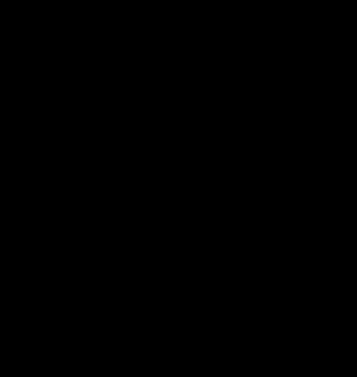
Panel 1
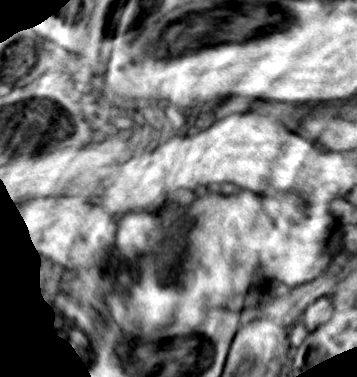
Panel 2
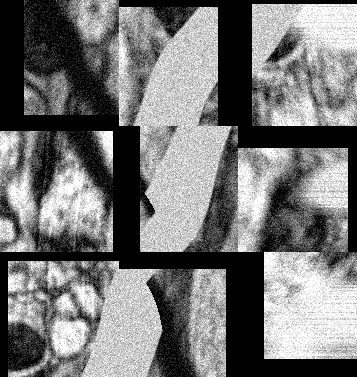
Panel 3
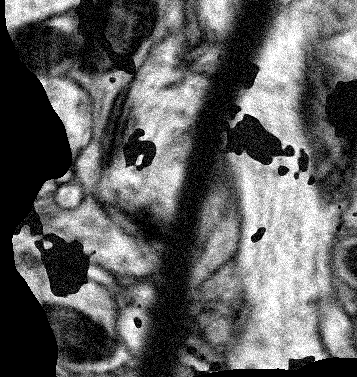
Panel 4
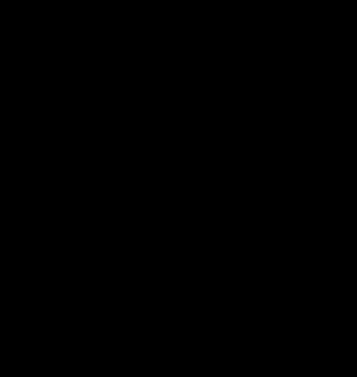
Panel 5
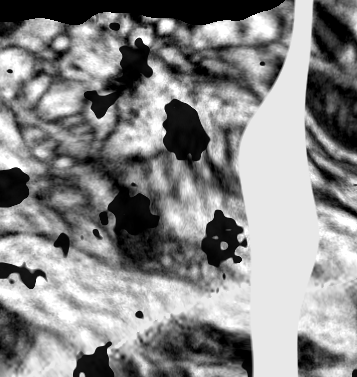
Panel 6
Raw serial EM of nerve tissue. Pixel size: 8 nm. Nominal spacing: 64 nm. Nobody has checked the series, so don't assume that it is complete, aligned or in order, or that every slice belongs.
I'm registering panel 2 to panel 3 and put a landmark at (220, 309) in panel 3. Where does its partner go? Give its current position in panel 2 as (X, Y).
(325, 56)

